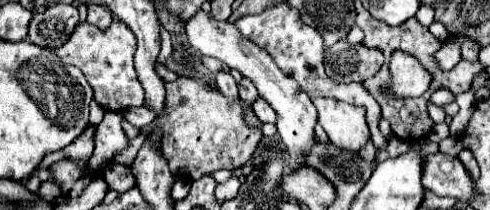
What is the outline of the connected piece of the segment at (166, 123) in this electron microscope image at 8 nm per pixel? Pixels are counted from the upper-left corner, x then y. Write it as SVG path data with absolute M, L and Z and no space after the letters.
M186 76L166 84L166 102L162 116L156 118L162 130L160 154L168 162L174 176L186 180L198 180L214 170L238 170L242 168L256 146L262 142L260 128L248 128L242 116L242 102L228 104L228 100L208 86L206 82Z

